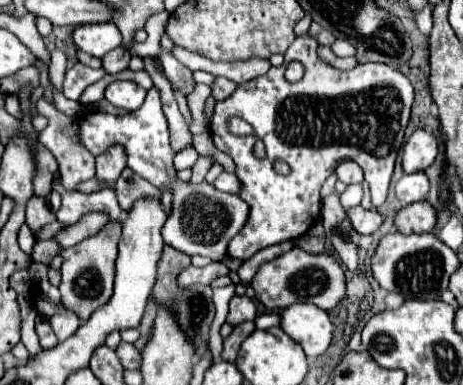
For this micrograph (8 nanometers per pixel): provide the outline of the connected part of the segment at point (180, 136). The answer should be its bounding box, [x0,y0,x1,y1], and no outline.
[144,57,192,152]

